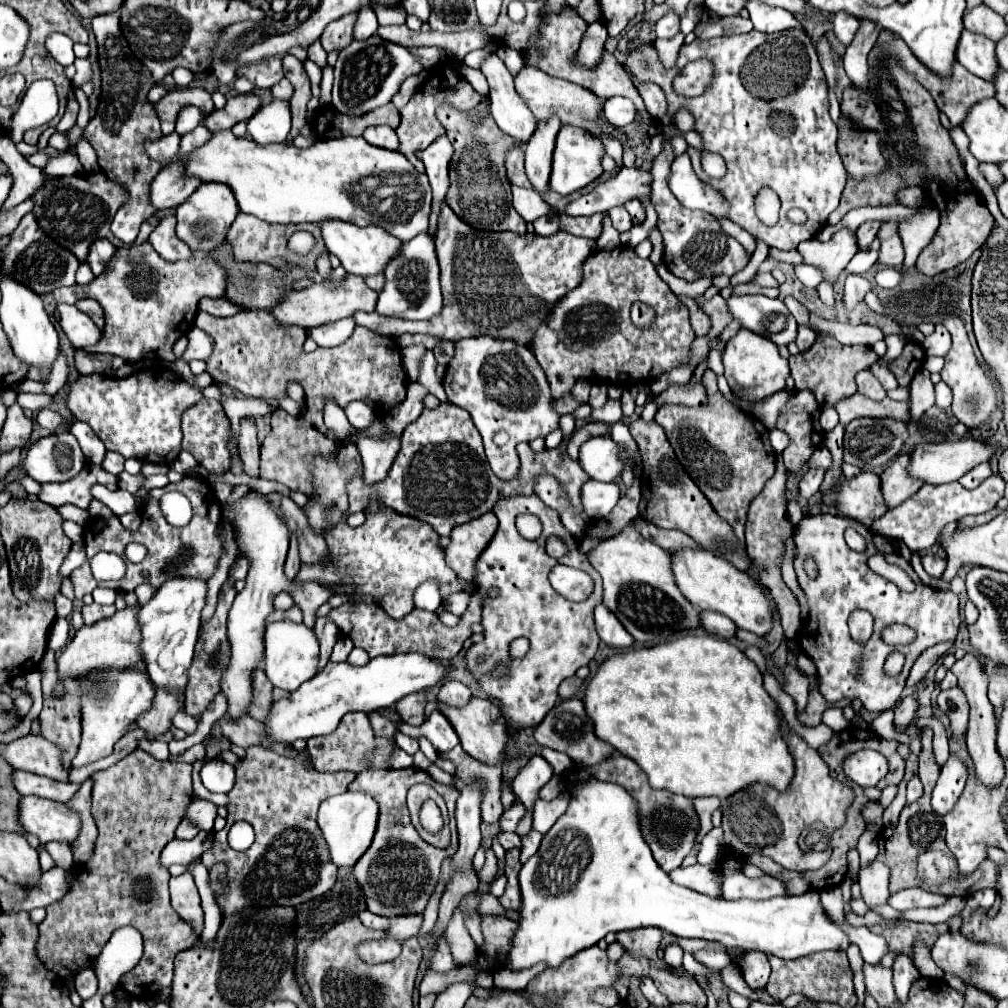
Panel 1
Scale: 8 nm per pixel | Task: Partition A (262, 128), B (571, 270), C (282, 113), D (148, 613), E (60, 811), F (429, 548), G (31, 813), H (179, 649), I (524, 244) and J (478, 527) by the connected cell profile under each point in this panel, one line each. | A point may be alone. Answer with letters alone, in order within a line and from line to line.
A C
B I
D H
E G
F
J

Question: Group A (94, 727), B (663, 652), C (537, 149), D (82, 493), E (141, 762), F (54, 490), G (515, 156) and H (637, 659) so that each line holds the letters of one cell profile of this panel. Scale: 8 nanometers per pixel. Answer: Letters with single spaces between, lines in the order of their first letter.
A
B H
C
D F
E
G

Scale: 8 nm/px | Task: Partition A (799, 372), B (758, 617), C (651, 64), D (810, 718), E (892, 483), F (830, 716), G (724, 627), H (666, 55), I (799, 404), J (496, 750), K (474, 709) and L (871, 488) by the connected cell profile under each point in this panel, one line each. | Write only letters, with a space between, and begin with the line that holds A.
A
B
C
D
E
F
G
H
I
J K
L

